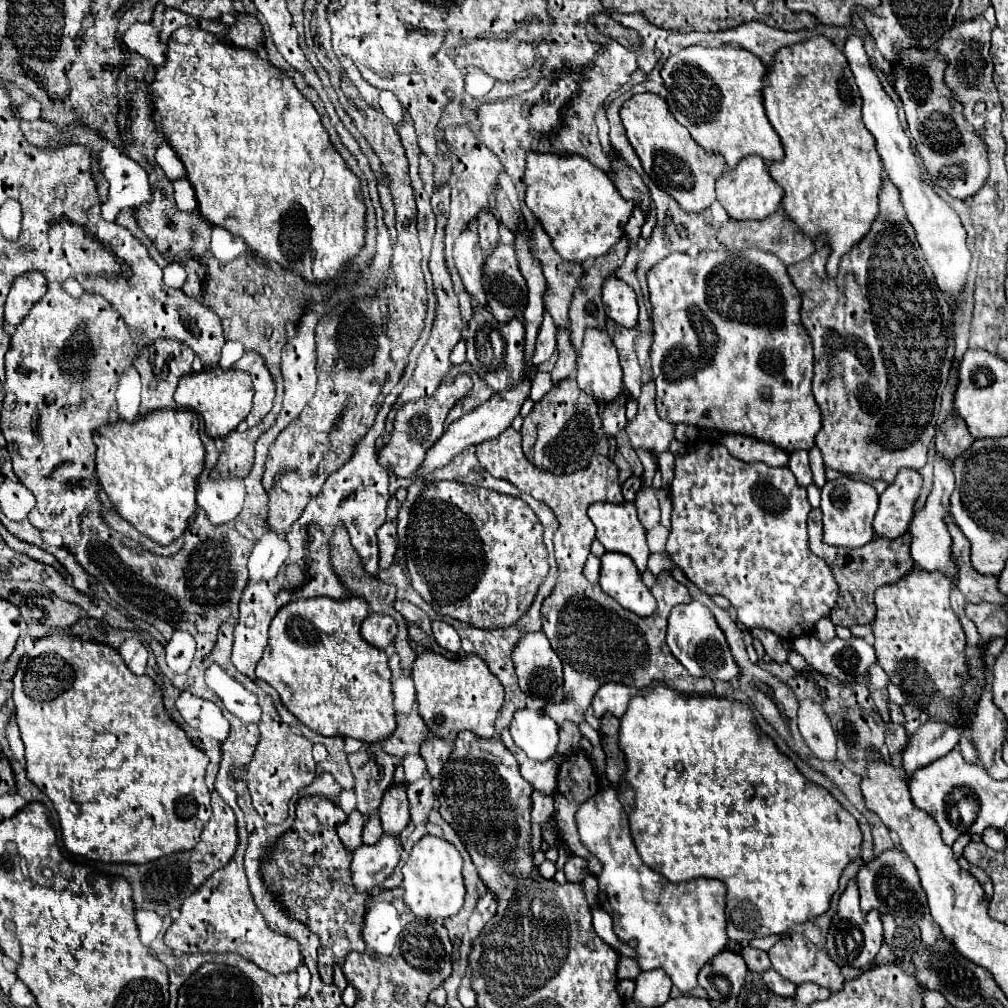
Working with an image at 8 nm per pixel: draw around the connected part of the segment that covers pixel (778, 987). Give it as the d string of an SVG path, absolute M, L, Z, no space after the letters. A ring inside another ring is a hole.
M769 969L769 971L763 973L763 981L767 983L767 987L769 987L771 991L775 991L775 993L781 995L781 997L793 997L793 995L795 995L797 985L789 983L785 977L781 977L781 975L779 975L777 971L773 971L773 969Z

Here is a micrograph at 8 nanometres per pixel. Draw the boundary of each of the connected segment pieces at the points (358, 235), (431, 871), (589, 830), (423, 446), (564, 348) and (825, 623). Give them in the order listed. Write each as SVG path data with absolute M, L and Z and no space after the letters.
M181 27L177 29L169 43L167 43L169 51L167 51L167 61L161 69L157 69L155 73L155 81L151 83L151 93L157 93L157 97L153 99L153 107L155 111L159 111L163 115L163 133L167 137L167 141L171 143L171 147L175 147L177 155L181 157L185 169L187 169L187 177L195 189L197 201L199 201L199 213L215 227L223 227L225 231L229 231L235 237L241 237L247 245L247 251L251 251L255 257L263 259L267 265L279 265L285 271L297 273L301 275L307 283L323 283L329 279L339 279L349 263L361 253L361 249L365 247L365 203L363 203L363 193L361 193L361 183L357 179L355 173L351 173L351 169L347 167L347 163L343 161L343 157L335 151L335 147L329 141L327 131L321 125L321 117L315 111L315 107L311 105L311 101L307 101L297 87L293 85L293 81L289 77L285 77L277 67L269 65L265 59L261 59L257 53L247 51L247 49L237 49L233 51L233 47L229 47L227 43L219 41L213 33L203 31L203 29L193 29L193 27Z
M425 835L421 837L409 853L403 865L403 899L409 909L423 919L447 919L453 917L465 903L465 883L463 883L463 859L455 845L441 837Z
M613 785L585 801L575 819L581 843L603 863L599 905L613 917L615 935L623 943L637 939L637 961L643 971L663 969L681 993L697 987L699 969L723 951L729 941L725 929L725 885L707 877L669 883L663 875L649 869L637 855L627 813Z
M459 375L457 379L453 379L451 383L445 383L441 385L433 397L429 399L421 399L421 401L411 401L411 403L405 403L399 411L397 411L397 417L395 417L395 429L391 433L391 439L389 443L379 451L379 463L381 467L385 467L389 473L397 475L397 477L411 477L419 465L423 463L425 459L425 453L439 441L441 437L441 427L443 427L443 421L449 413L449 409L453 407L453 403L457 399L461 399L469 389L471 389L471 379L469 375Z
M567 329L559 331L557 333L557 363L555 363L555 369L551 373L553 385L563 381L563 379L571 379L575 375L575 365L577 365L575 361L577 361L577 353L573 351L573 347L569 343Z
M823 619L815 631L815 637L821 641L821 643L829 643L831 639L835 639L835 625L829 621L829 619Z

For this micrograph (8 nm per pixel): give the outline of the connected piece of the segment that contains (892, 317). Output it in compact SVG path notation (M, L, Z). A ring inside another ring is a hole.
M887 179L879 199L879 217L869 235L843 255L835 279L827 277L825 259L827 247L787 267L793 285L801 293L801 321L813 339L815 351L813 395L823 415L823 427L815 437L815 445L829 469L893 483L899 469L921 469L925 465L929 443L935 437L941 397L955 351L951 305L937 291L933 275L925 267L917 243L913 243L913 227L909 227L905 211L897 201L897 189Z

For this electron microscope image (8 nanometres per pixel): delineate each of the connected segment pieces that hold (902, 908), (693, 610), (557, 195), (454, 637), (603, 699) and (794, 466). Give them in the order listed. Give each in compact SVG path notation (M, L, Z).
M889 849L883 855L875 857L871 863L867 863L867 867L861 867L861 871L857 873L857 887L861 895L861 911L867 913L871 909L877 909L879 913L911 917L921 929L925 947L931 947L939 941L941 927L937 927L937 923L933 921L929 913L927 897L919 883L917 869L913 867L913 863L907 859L907 855L901 849Z
M699 601L677 605L671 611L667 625L667 645L671 653L679 659L679 663L695 677L709 677L713 681L715 679L731 681L739 673L733 655L729 651L729 645L725 641L725 635L719 631L719 625L713 619L711 611Z
M529 153L527 155L527 171L525 171L525 205L537 217L543 231L551 237L553 249L565 259L573 263L583 263L587 259L597 259L607 255L623 237L623 227L633 211L633 203L621 197L613 181L605 171L599 167L593 167L587 159L581 159L581 155L553 155L553 153Z
M433 621L433 637L435 637L435 641L443 649L447 649L451 653L461 653L459 635L457 635L457 631L449 623L445 623L445 621Z
M605 683L605 687L601 687L597 691L597 695L593 697L595 717L601 719L605 713L611 713L615 717L623 717L629 701L631 701L629 687L625 687L621 683Z
M797 451L797 453L791 455L789 469L793 471L793 475L797 477L797 481L799 481L803 487L809 487L809 485L813 483L813 479L811 479L811 469L809 469L809 459L807 459L807 453L805 453L805 451Z

